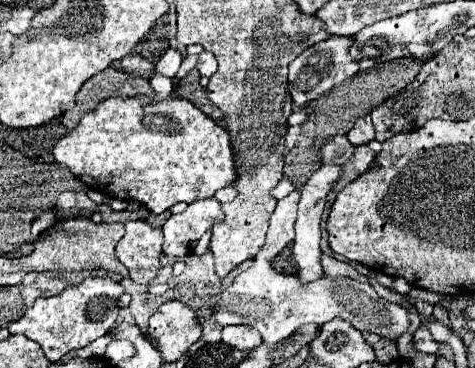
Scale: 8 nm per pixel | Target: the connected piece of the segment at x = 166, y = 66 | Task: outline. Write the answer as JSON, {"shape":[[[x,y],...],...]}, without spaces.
{"shape":[[[168,49],[168,51],[166,51],[166,55],[158,61],[156,71],[160,71],[162,75],[166,75],[166,77],[170,77],[170,79],[174,79],[174,75],[176,75],[176,71],[178,71],[180,63],[182,63],[182,55],[180,55],[180,51],[176,51],[176,49]]]}

